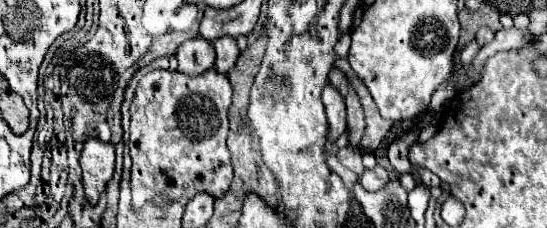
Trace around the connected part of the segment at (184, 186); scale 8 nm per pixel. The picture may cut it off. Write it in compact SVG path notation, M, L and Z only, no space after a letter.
M216 69L204 71L204 75L198 77L188 77L180 71L150 71L144 75L136 87L134 101L130 105L130 155L132 155L132 211L140 211L146 203L150 203L156 195L164 195L170 201L180 201L182 199L192 199L196 193L208 193L214 195L216 199L222 197L232 181L232 163L230 163L230 153L226 147L226 137L228 137L228 107L232 101L232 85L224 73L218 73Z

